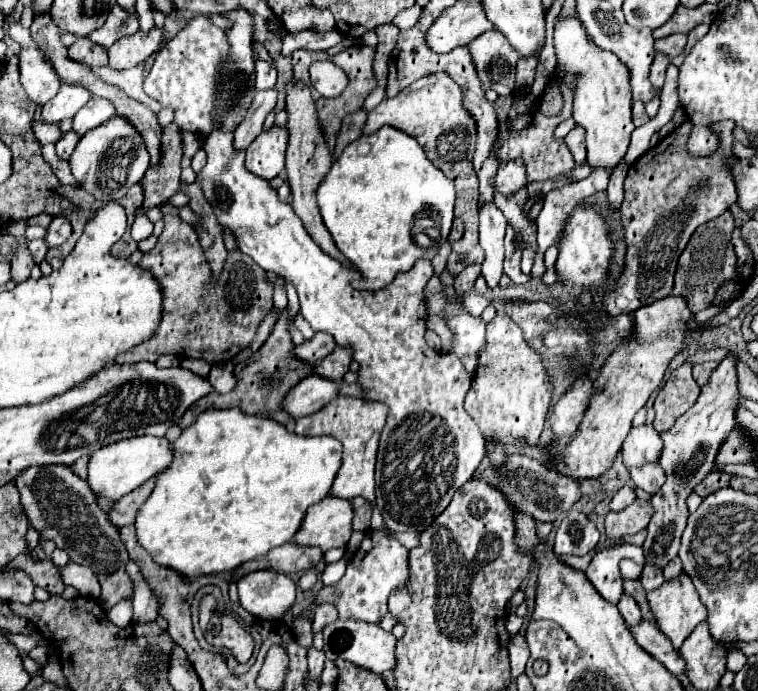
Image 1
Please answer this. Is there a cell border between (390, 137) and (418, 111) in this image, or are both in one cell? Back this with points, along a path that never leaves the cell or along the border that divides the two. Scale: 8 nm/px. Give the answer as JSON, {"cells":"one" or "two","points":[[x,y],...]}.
{"cells":"two","points":[[362,135],[369,136],[370,134],[375,134],[382,126],[388,125],[402,130],[402,132],[415,138],[428,157]]}

